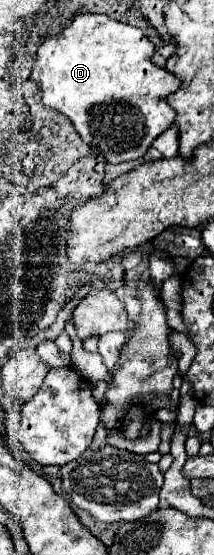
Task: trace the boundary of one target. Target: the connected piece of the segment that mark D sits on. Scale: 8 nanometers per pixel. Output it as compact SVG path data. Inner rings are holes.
M76 16L74 22L60 34L46 38L38 48L38 60L32 68L32 78L40 86L42 104L62 112L76 128L80 138L106 162L120 164L142 158L154 136L159 136L173 124L176 113L167 98L180 88L181 80L152 62L154 44L140 28L108 16Z

